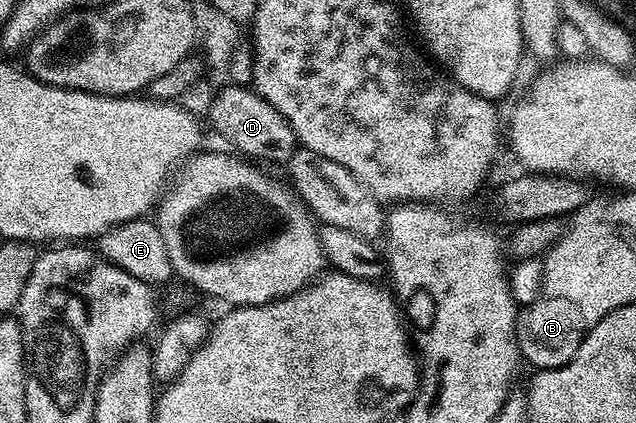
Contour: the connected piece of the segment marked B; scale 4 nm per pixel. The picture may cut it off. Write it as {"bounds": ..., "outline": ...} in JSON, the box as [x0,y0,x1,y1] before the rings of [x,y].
{"bounds":[516,297,587,369],"outline":[[[539,297],[539,300],[523,305],[516,319],[516,341],[518,354],[533,365],[533,369],[558,369],[570,362],[579,349],[579,343],[587,332],[587,322],[576,310],[575,303],[562,297]]]}

